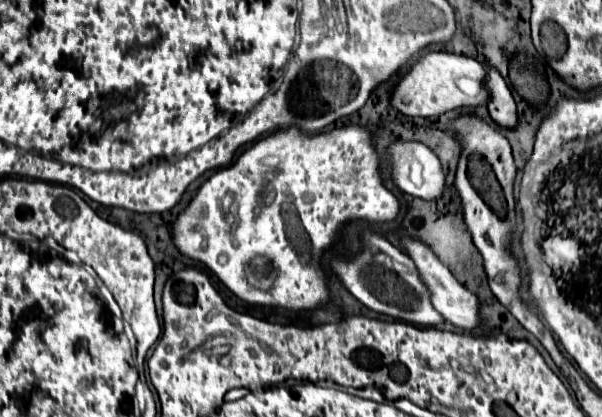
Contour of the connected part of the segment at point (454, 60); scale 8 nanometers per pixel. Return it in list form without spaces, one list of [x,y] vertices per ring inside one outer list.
[[[426,52],[422,54],[412,70],[392,88],[390,104],[404,116],[436,116],[444,114],[454,108],[462,106],[478,106],[486,102],[486,88],[484,88],[484,68],[478,60],[454,54],[454,52]]]

